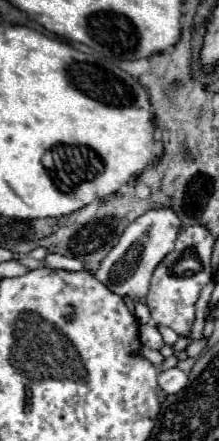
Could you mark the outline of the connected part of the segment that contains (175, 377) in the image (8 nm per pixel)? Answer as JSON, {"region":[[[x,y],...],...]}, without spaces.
{"region":[[[177,367],[159,373],[159,387],[161,387],[167,395],[181,391],[185,385],[187,385],[187,373],[183,373],[183,371],[177,369]]]}

